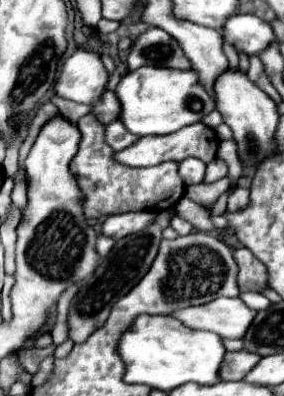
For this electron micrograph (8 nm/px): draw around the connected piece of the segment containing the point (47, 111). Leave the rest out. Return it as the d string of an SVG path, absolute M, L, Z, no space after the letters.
M45 102L43 106L39 106L39 110L35 110L35 116L33 116L33 120L31 120L31 124L29 124L29 134L27 134L27 138L25 138L25 142L23 142L21 150L19 150L19 168L21 168L21 170L23 170L23 162L25 162L27 154L29 154L31 146L33 146L33 142L35 142L39 130L41 130L41 126L43 126L55 112L59 112L59 110L57 110L57 106L51 104L51 102Z

